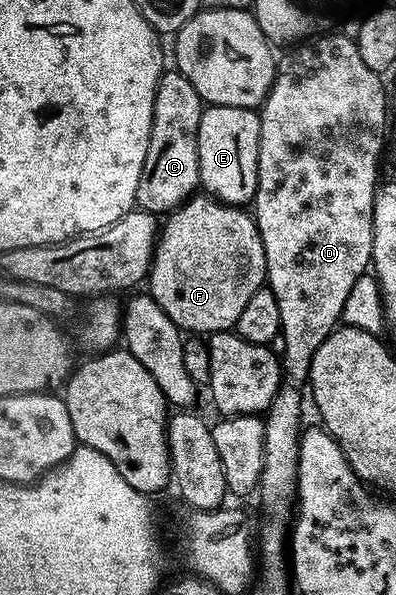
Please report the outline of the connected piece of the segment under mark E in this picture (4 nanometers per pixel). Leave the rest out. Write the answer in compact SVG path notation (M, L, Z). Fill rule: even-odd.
M207 105L199 124L200 186L215 200L222 201L224 205L243 207L254 202L258 170L258 112L228 105Z

